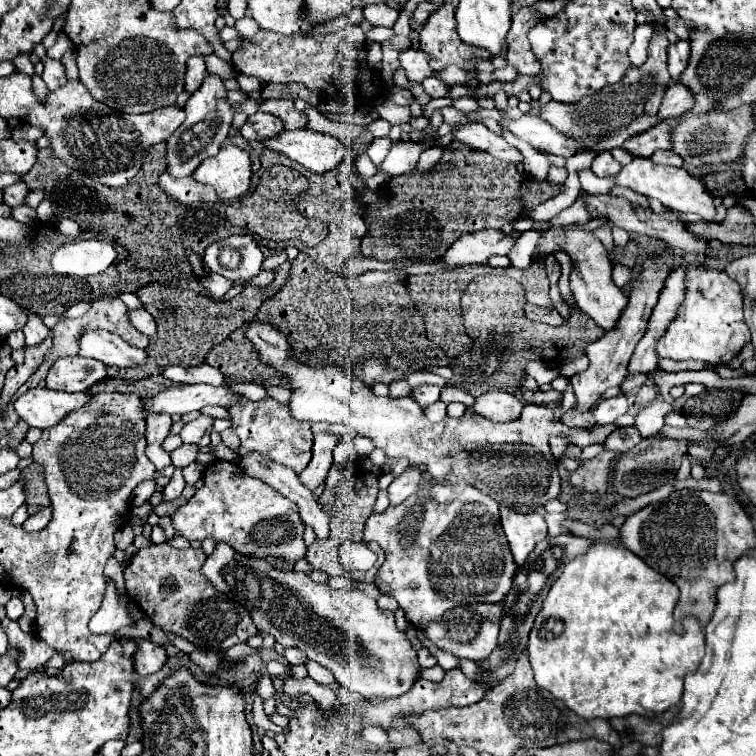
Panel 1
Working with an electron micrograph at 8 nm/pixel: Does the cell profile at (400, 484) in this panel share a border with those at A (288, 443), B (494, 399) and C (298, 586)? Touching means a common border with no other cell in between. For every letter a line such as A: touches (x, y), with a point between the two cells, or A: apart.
A: apart
B: apart
C: apart

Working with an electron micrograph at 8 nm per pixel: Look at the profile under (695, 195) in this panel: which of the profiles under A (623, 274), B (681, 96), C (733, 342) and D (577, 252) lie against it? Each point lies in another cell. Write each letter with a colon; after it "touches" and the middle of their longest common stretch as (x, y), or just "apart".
A: apart
B: apart
C: apart
D: apart

